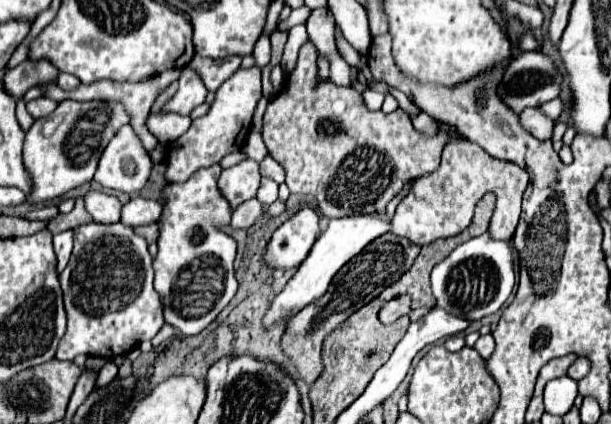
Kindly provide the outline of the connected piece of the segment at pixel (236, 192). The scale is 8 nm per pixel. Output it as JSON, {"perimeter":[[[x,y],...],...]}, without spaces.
{"perimeter":[[[243,160],[223,170],[219,178],[219,190],[223,198],[229,202],[231,210],[235,210],[239,204],[255,198],[259,180],[259,164],[255,160]]]}

